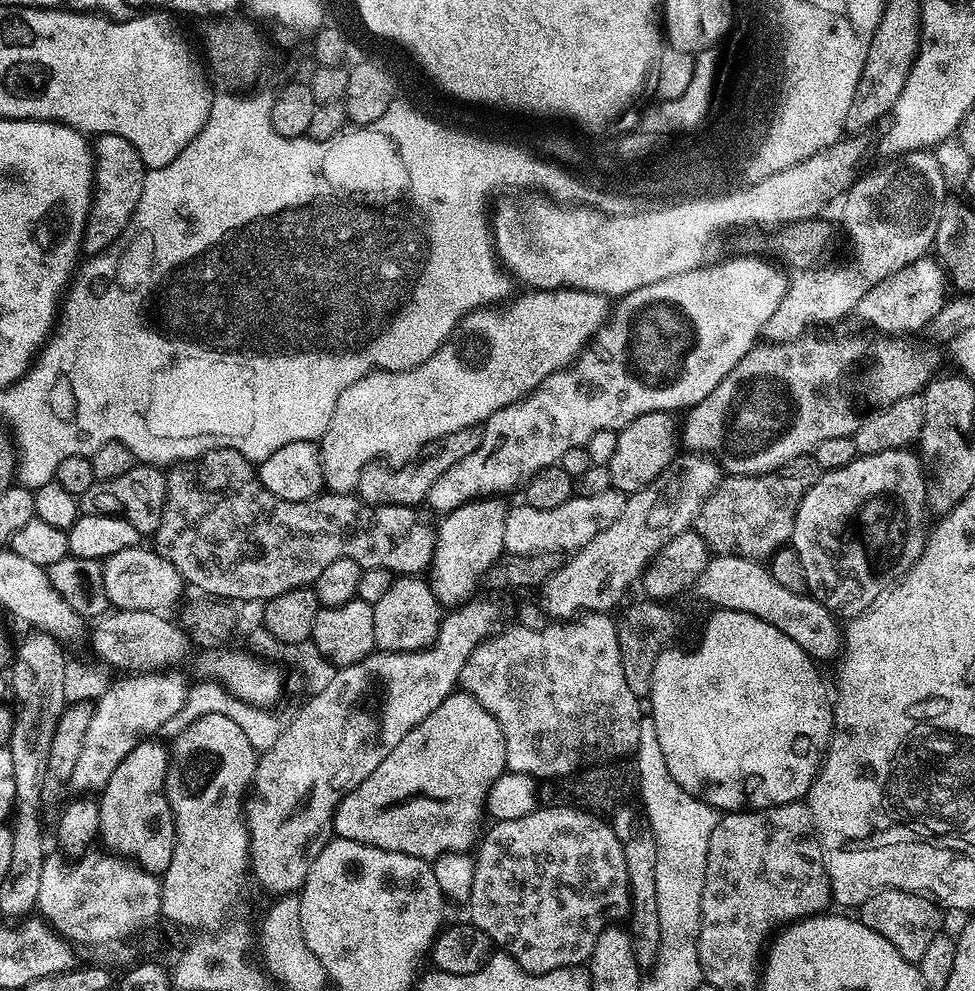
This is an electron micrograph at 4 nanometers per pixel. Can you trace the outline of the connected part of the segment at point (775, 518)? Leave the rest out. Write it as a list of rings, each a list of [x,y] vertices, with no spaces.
[[[815,455],[799,456],[790,463],[776,468],[773,472],[764,472],[760,476],[725,475],[714,491],[702,502],[694,519],[694,530],[707,542],[713,553],[721,556],[744,556],[747,560],[767,561],[779,548],[791,541],[794,530],[794,518],[802,498],[810,486],[822,475]]]

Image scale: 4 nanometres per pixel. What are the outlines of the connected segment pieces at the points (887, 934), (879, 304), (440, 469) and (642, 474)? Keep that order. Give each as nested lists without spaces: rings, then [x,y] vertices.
[[[882,888],[873,891],[871,896],[867,896],[863,904],[859,905],[858,918],[870,930],[882,934],[902,954],[902,958],[918,962],[922,958],[922,953],[929,948],[930,941],[935,936],[941,935],[940,911],[941,905],[935,899],[929,898],[916,890],[905,890],[902,888]]]
[[[939,259],[915,260],[902,270],[882,278],[878,286],[866,290],[866,294],[862,294],[862,302],[858,302],[855,315],[873,324],[880,332],[916,332],[919,328],[927,329],[945,304],[944,291],[948,286],[950,288],[950,280]]]
[[[479,427],[463,428],[454,430],[454,434],[442,434],[442,438],[434,438],[416,455],[415,460],[406,462],[399,466],[389,466],[384,462],[373,462],[367,464],[360,471],[360,477],[356,483],[356,492],[361,500],[367,504],[393,504],[394,506],[420,506],[425,503],[430,494],[430,486],[454,466],[454,462],[462,462],[462,458],[467,458],[478,450],[478,442],[482,442],[482,431]]]
[[[647,412],[636,416],[634,422],[617,431],[617,446],[608,462],[612,488],[615,491],[631,494],[642,490],[678,455],[678,420],[670,412]]]

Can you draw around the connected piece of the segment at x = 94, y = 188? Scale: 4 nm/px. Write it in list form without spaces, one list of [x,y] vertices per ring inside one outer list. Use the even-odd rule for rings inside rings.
[[[118,134],[96,136],[90,153],[90,203],[84,219],[82,248],[85,253],[95,254],[103,252],[114,243],[132,220],[138,198],[142,198],[146,169],[138,150],[134,150],[134,146],[126,142],[126,138],[118,138]]]

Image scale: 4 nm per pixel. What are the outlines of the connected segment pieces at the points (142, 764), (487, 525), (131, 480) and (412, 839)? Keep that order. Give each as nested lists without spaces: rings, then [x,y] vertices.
[[[159,739],[143,740],[118,762],[118,770],[110,774],[110,782],[98,796],[103,847],[153,874],[168,869],[176,845],[176,823],[164,793],[168,754],[169,749]]]
[[[500,498],[470,500],[447,513],[435,529],[436,545],[432,551],[432,563],[426,572],[428,585],[441,606],[467,604],[477,595],[476,587],[487,577],[493,564],[505,554],[506,514],[508,508]]]
[[[137,462],[133,468],[126,470],[126,474],[121,474],[118,478],[109,480],[96,480],[86,494],[82,494],[78,499],[80,502],[80,511],[86,516],[121,516],[134,530],[138,530],[141,537],[151,537],[158,530],[160,518],[162,516],[162,506],[166,492],[166,476],[159,467],[151,464],[142,464]]]
[[[453,691],[447,696],[386,758],[362,786],[342,798],[332,819],[333,833],[341,841],[354,844],[372,844],[381,852],[406,854],[413,860],[431,862],[451,852],[468,852],[480,836],[480,827],[486,819],[486,805],[491,788],[506,772],[506,742],[502,726],[488,713],[486,706],[470,693]]]

